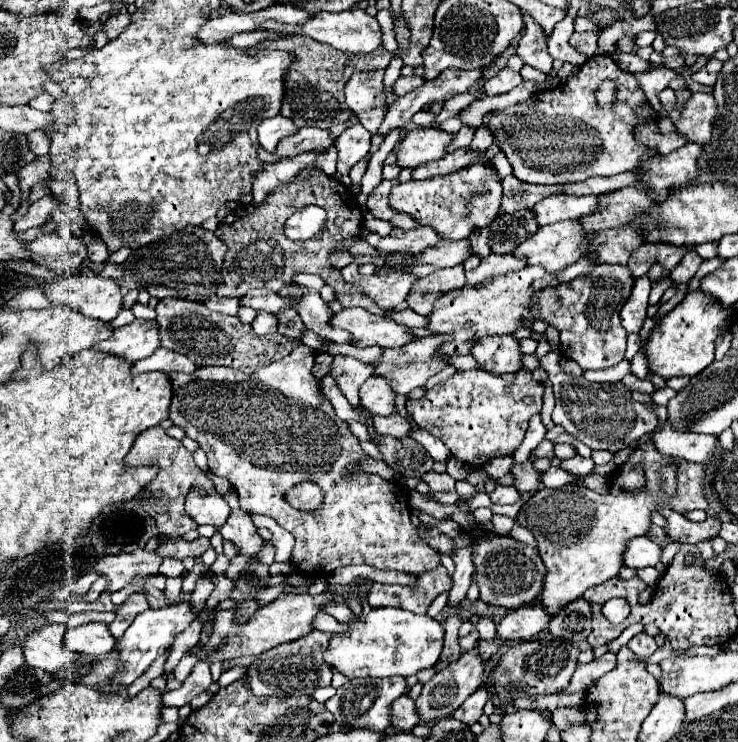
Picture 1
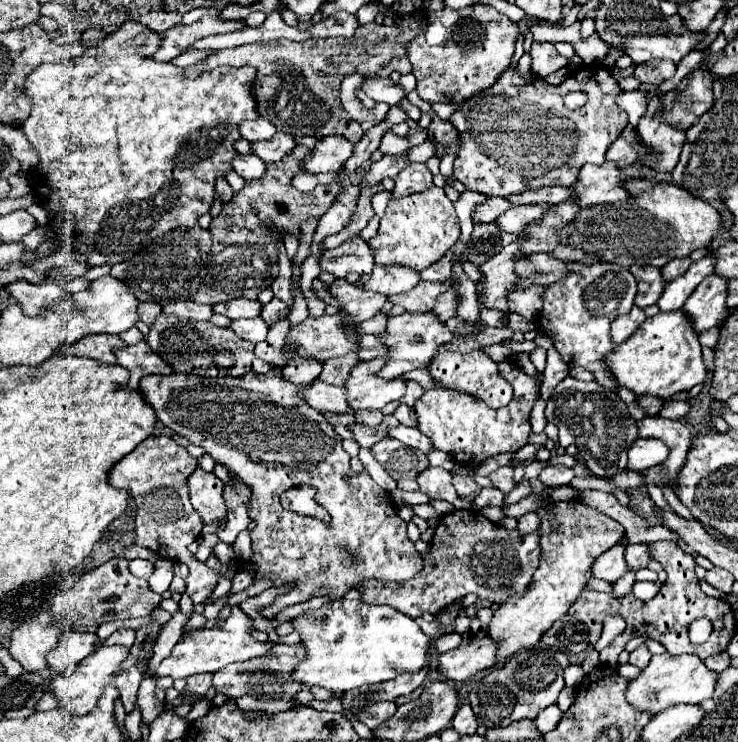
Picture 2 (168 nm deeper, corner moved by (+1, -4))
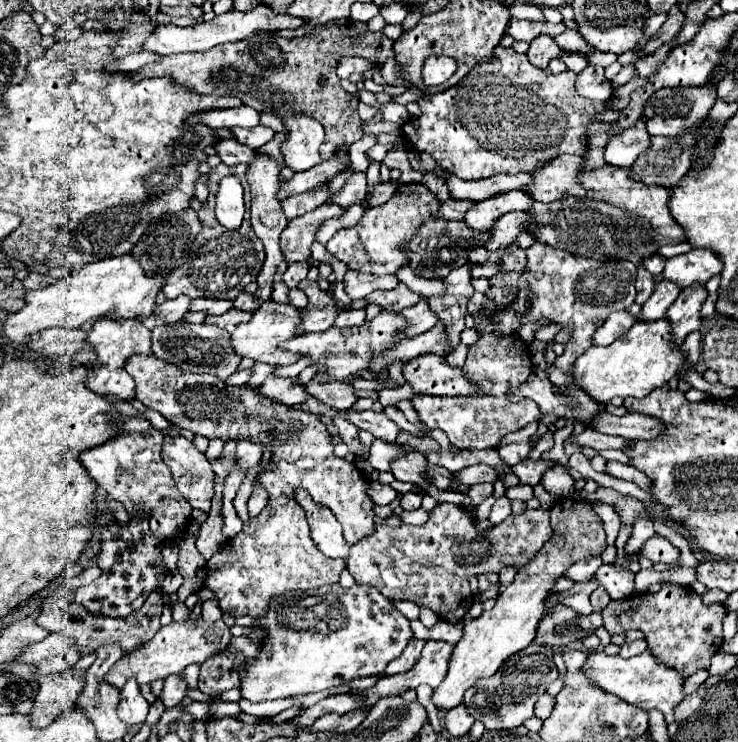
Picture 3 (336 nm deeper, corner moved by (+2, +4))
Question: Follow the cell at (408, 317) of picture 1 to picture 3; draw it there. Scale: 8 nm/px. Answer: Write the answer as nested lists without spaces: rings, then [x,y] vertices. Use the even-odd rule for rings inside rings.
[[[348,310],[348,312],[342,312],[340,316],[336,316],[336,322],[334,326],[338,328],[344,328],[344,326],[360,326],[366,318],[366,312],[364,310]]]

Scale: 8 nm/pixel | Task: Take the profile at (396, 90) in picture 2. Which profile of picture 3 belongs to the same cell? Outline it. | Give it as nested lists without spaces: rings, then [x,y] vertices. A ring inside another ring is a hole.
[[[344,56],[338,62],[338,76],[340,78],[348,78],[352,72],[366,72],[372,68],[370,62],[358,56]]]

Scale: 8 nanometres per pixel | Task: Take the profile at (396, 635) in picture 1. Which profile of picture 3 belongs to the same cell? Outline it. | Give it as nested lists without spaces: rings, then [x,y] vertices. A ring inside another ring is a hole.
[[[338,582],[336,586],[306,590],[296,600],[296,606],[292,606],[292,594],[280,594],[272,598],[272,606],[268,606],[268,614],[264,614],[264,618],[256,618],[250,628],[260,628],[264,632],[258,656],[246,658],[244,664],[240,664],[238,668],[242,698],[250,702],[322,692],[332,686],[344,684],[348,680],[382,672],[388,666],[388,662],[392,662],[404,652],[406,644],[412,638],[410,620],[394,608],[392,600],[384,598],[374,586],[364,586],[358,582],[354,582],[348,590],[344,590]],[[310,596],[316,596],[314,606],[308,606]]]

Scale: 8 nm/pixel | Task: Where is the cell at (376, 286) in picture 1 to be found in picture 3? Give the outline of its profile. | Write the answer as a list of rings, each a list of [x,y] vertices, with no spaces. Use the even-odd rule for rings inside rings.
[[[308,278],[298,284],[298,288],[308,296],[308,304],[302,308],[302,322],[296,328],[296,336],[308,334],[308,332],[324,332],[334,324],[334,318],[338,316],[338,308],[334,300],[328,296],[328,292],[322,292],[316,282],[310,282]]]

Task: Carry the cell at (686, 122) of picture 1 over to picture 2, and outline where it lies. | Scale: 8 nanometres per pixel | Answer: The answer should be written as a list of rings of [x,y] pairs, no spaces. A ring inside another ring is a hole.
[[[661,114],[655,116],[643,116],[637,124],[637,134],[641,142],[645,142],[651,152],[661,152],[661,162],[659,158],[653,160],[653,168],[657,172],[671,172],[673,166],[679,162],[681,148],[687,138],[687,130],[681,130],[679,126],[669,126],[661,122]]]

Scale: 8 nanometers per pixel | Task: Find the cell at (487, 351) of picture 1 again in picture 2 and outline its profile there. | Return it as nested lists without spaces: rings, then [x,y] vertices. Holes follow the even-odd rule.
[[[483,348],[471,350],[471,352],[441,352],[437,354],[437,358],[433,358],[431,366],[429,366],[431,376],[439,382],[439,386],[447,386],[453,390],[465,390],[467,394],[485,400],[491,408],[503,408],[511,402],[513,398],[513,388],[509,386],[509,382],[499,374],[497,370],[497,362],[493,362]]]

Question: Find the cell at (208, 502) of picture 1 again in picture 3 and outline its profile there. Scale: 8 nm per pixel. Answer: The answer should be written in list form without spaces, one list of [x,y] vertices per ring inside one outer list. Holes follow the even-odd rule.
[[[166,434],[162,458],[172,470],[172,478],[190,506],[208,512],[214,496],[214,470],[206,456],[184,436]]]

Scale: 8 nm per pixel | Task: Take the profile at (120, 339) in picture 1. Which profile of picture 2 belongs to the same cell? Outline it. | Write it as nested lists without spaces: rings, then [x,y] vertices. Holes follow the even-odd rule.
[[[93,334],[85,336],[77,344],[67,344],[65,350],[73,350],[75,356],[87,356],[105,364],[115,364],[117,360],[113,358],[113,346],[109,346],[107,340],[103,340],[103,334]]]

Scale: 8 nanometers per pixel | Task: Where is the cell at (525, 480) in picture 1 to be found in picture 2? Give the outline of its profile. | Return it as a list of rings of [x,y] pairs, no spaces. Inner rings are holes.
[[[503,466],[499,468],[497,472],[493,472],[489,476],[489,480],[493,482],[495,488],[499,488],[501,492],[511,492],[515,488],[515,482],[513,482],[513,466]]]

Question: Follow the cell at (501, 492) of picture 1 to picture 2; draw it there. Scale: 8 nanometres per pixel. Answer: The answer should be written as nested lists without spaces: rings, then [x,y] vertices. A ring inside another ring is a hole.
[[[481,488],[479,494],[475,494],[475,498],[473,498],[473,502],[481,508],[483,506],[501,506],[503,500],[505,500],[505,494],[497,488]]]

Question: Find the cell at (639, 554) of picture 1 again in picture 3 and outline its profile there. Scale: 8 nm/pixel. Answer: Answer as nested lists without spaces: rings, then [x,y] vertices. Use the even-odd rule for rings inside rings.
[[[584,558],[580,562],[574,562],[566,572],[564,576],[570,578],[572,582],[588,582],[596,570],[602,566],[602,560],[600,558]]]

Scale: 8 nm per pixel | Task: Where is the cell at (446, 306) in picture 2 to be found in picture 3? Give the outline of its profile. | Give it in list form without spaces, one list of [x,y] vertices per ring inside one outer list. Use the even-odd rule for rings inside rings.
[[[420,298],[420,302],[412,308],[406,308],[402,310],[402,314],[408,318],[408,330],[404,330],[406,334],[400,334],[400,340],[404,338],[414,338],[416,334],[422,334],[422,332],[428,332],[436,322],[436,314],[430,310],[426,298]]]

